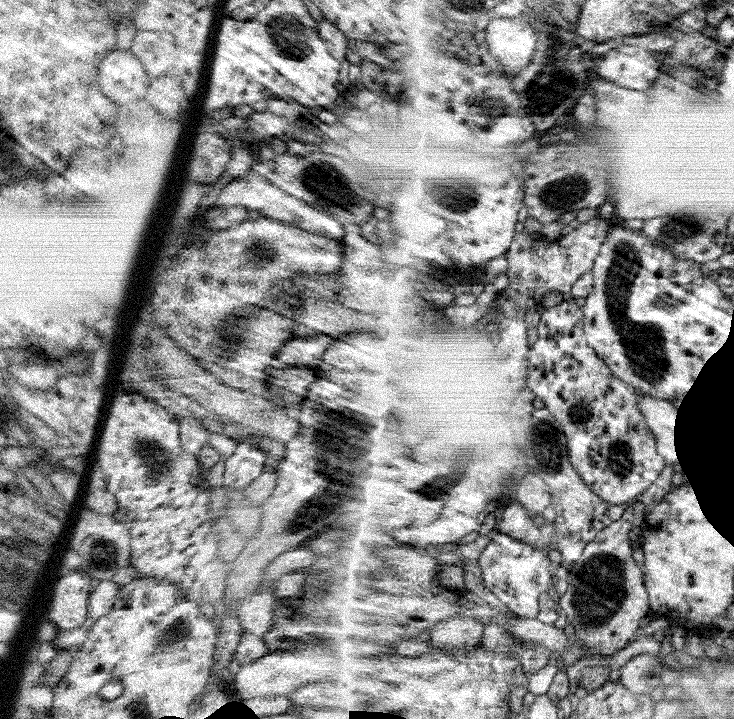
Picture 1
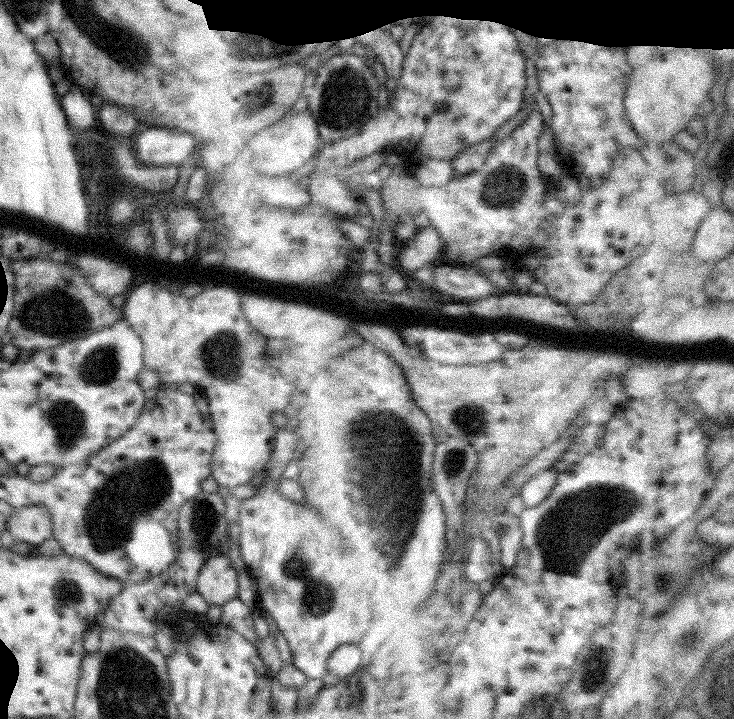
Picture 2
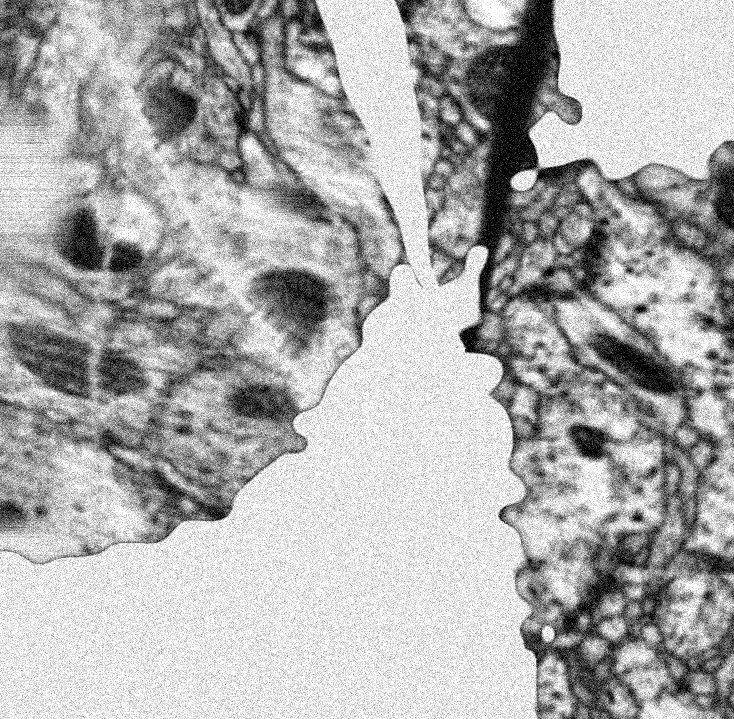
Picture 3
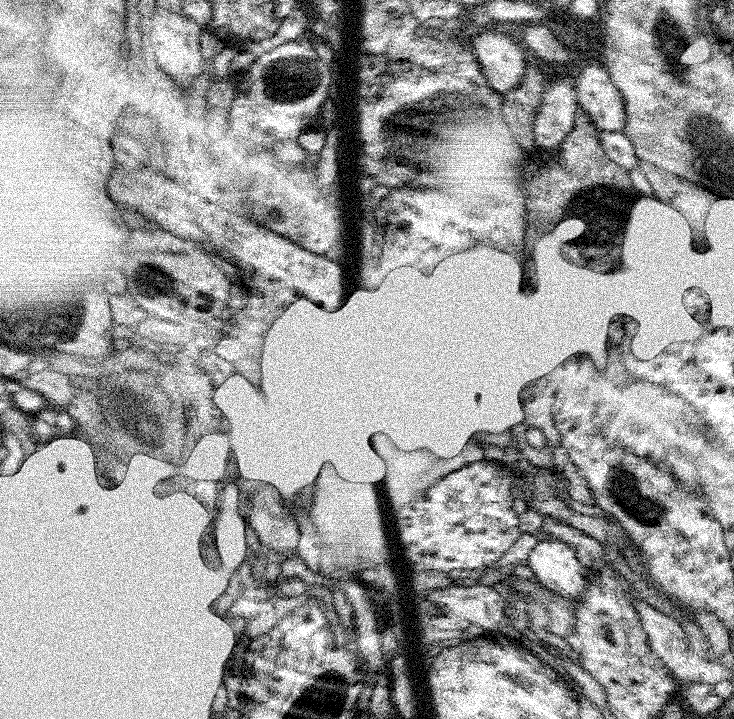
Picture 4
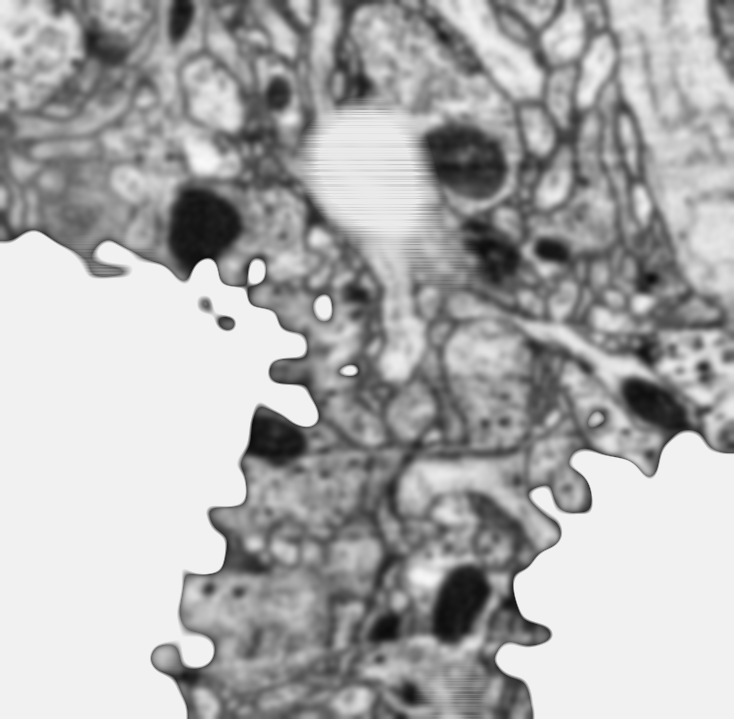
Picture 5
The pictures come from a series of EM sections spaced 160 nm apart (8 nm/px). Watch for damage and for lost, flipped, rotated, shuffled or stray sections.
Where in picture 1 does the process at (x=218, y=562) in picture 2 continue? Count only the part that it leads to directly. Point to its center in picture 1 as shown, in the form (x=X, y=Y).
(x=534, y=494)

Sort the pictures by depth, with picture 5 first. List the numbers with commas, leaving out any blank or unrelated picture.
5, 3, 4, 1, 2

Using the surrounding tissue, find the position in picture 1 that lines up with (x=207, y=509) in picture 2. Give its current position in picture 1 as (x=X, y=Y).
(x=542, y=420)

